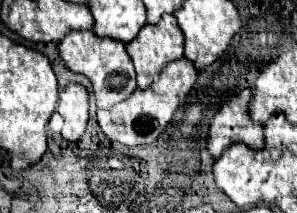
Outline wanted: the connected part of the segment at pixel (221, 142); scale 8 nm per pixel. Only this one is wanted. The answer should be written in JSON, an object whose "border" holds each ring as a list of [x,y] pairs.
{"border":[[[242,89],[232,95],[212,117],[208,125],[208,151],[214,159],[232,143],[244,143],[250,149],[258,151],[264,147],[262,125],[252,123],[248,115],[248,103],[252,99],[250,89]]]}

